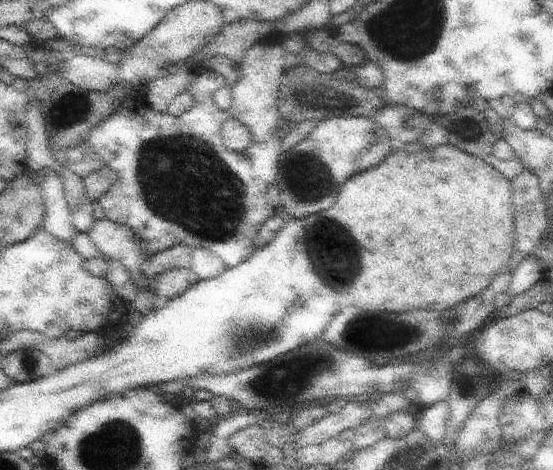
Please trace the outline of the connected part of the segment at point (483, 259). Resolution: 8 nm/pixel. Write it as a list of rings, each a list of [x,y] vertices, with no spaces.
[[[419,142],[407,145],[404,150],[391,150],[388,158],[376,168],[365,170],[347,180],[338,191],[336,202],[325,211],[308,215],[304,220],[307,233],[307,247],[311,258],[311,239],[313,239],[313,267],[319,277],[329,286],[339,291],[341,295],[351,295],[351,305],[363,311],[384,311],[401,313],[409,309],[432,311],[437,305],[437,311],[453,310],[461,301],[467,303],[476,295],[481,295],[500,273],[512,269],[511,255],[516,251],[515,214],[512,198],[512,183],[504,174],[477,157],[453,147],[450,143],[439,147],[427,147]]]

